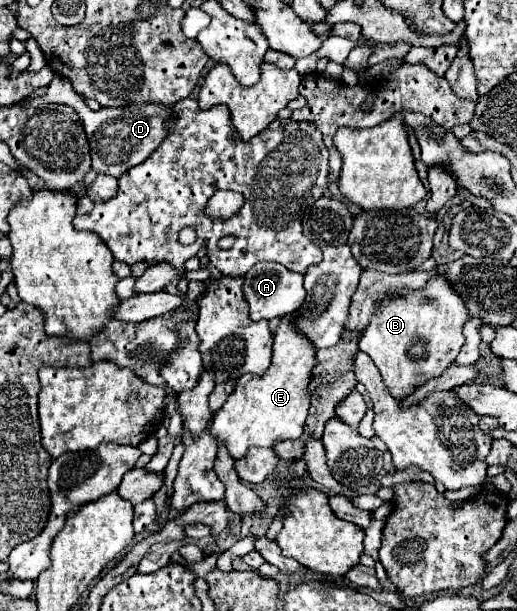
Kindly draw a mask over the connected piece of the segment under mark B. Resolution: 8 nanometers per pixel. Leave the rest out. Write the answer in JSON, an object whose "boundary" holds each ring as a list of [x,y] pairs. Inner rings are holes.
{"boundary":[[[441,275],[431,279],[421,291],[403,289],[401,295],[395,301],[383,303],[359,339],[359,349],[375,361],[395,399],[405,399],[431,377],[439,377],[455,361],[465,341],[465,319],[469,319],[461,297]],[[425,297],[431,301],[423,301]],[[417,345],[423,345],[423,353],[415,353]]]}

